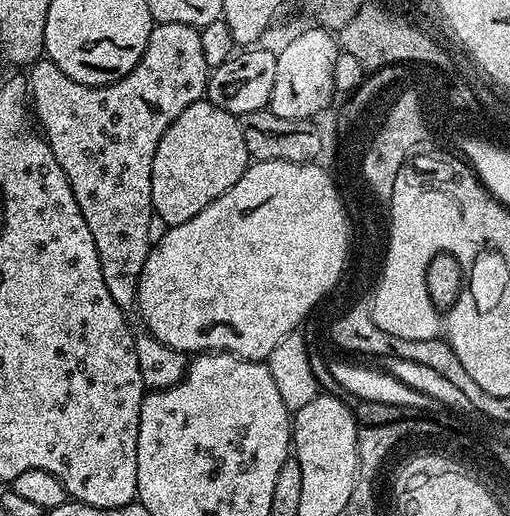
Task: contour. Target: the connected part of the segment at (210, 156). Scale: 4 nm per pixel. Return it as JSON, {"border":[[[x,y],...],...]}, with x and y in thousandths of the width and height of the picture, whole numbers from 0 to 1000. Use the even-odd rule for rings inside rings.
{"border":[[[394,192],[373,200],[333,246],[318,262],[310,277],[310,293],[302,293],[302,324],[298,326],[298,409],[308,422],[324,430],[324,438],[335,440],[349,432],[365,432],[365,424],[380,424],[388,409],[396,409],[427,378],[451,370],[467,347],[484,331],[490,318],[482,269],[478,267],[478,244],[467,233],[465,221],[447,219],[433,203],[420,203],[406,192]]]}

